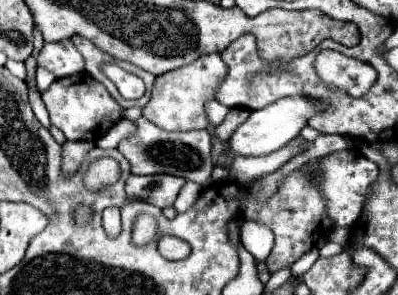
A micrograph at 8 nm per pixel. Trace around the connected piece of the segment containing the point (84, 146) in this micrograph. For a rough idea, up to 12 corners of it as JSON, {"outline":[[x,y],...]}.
{"outline":[[65,142],[63,170],[75,172],[93,142]]}

